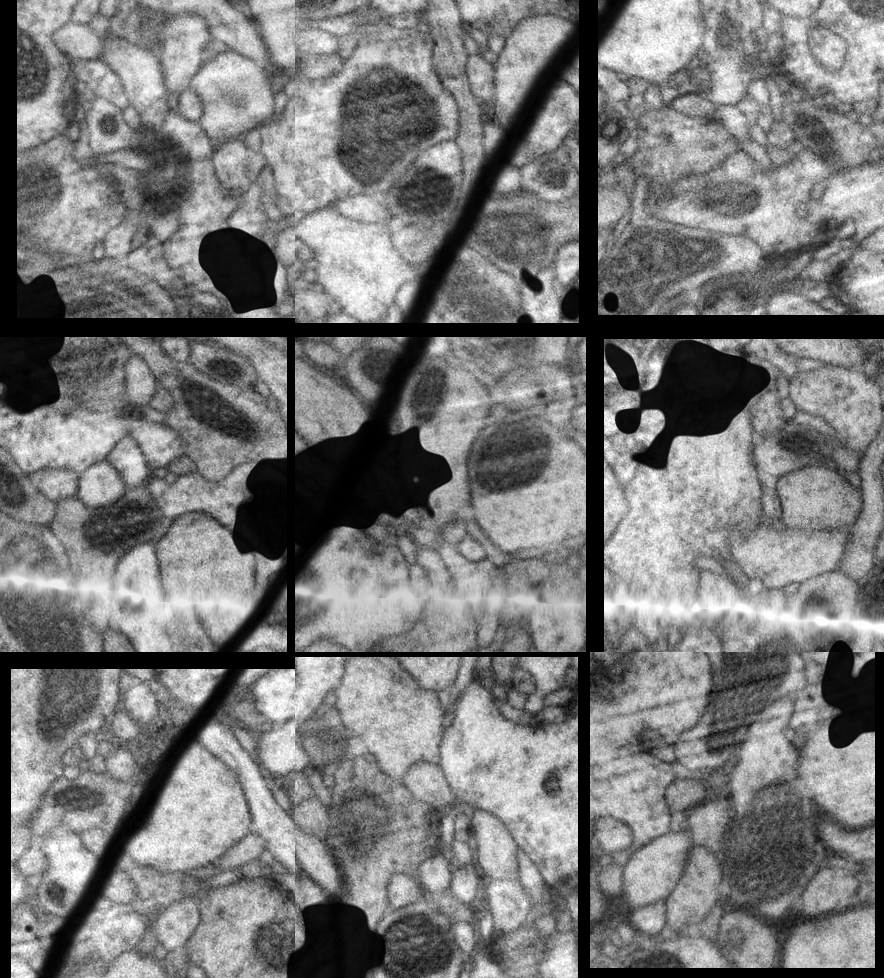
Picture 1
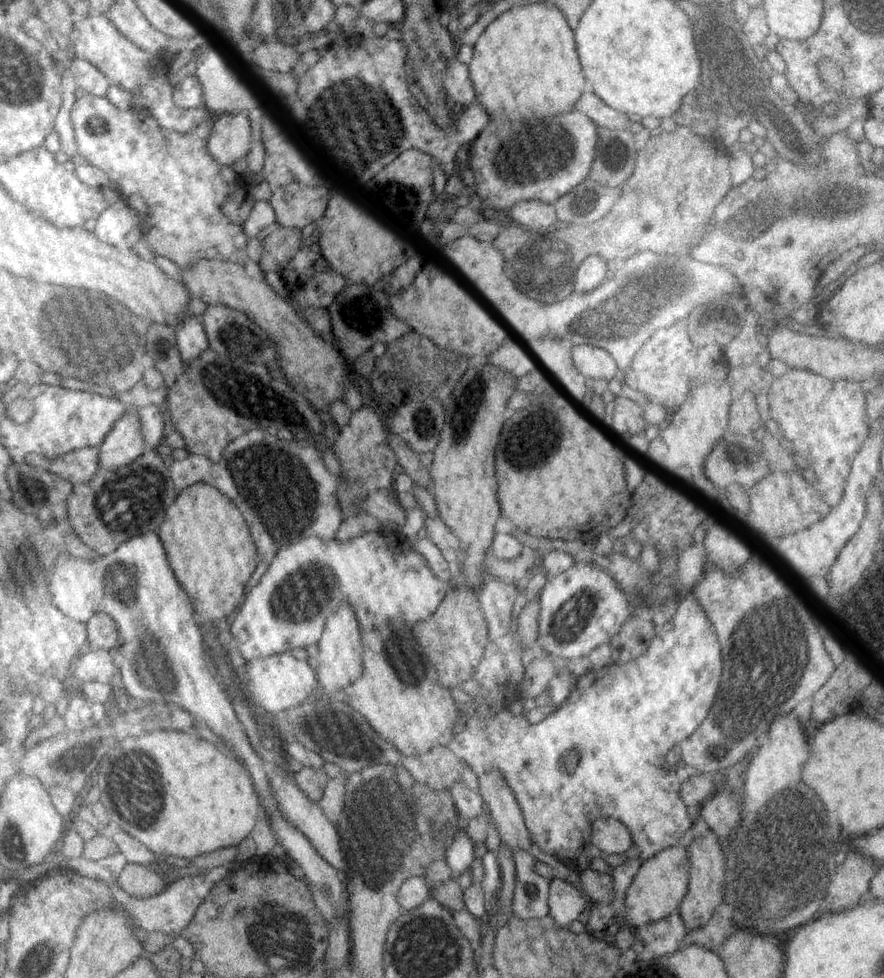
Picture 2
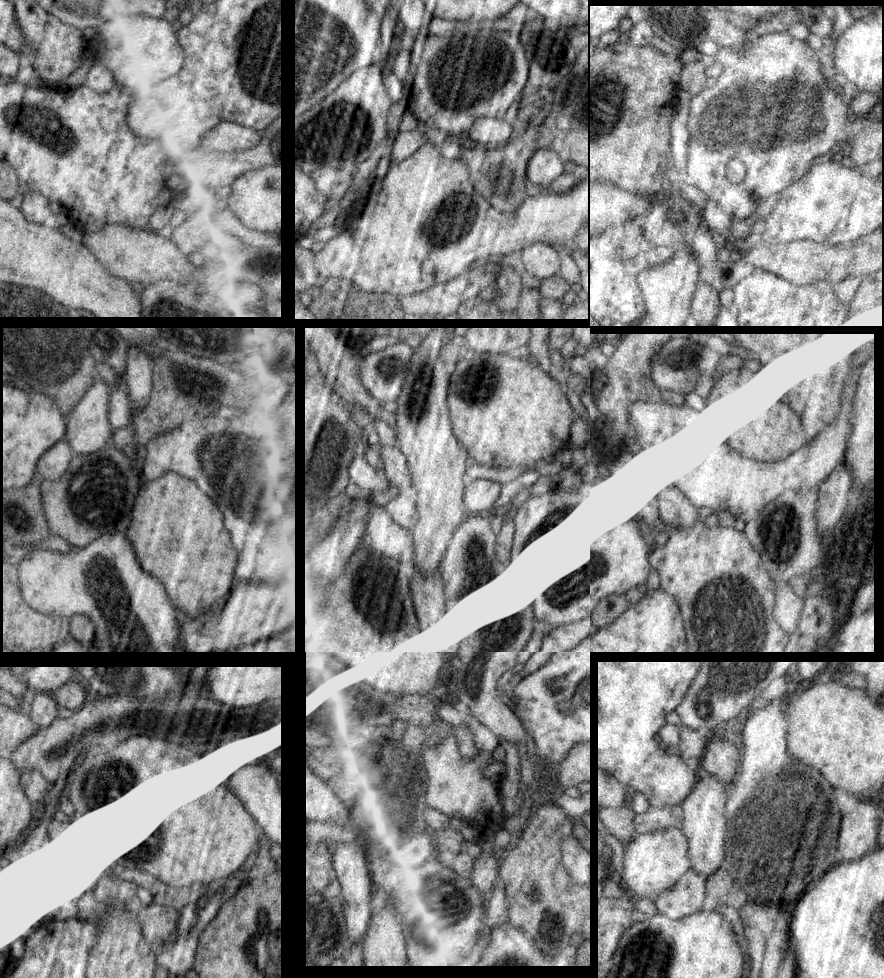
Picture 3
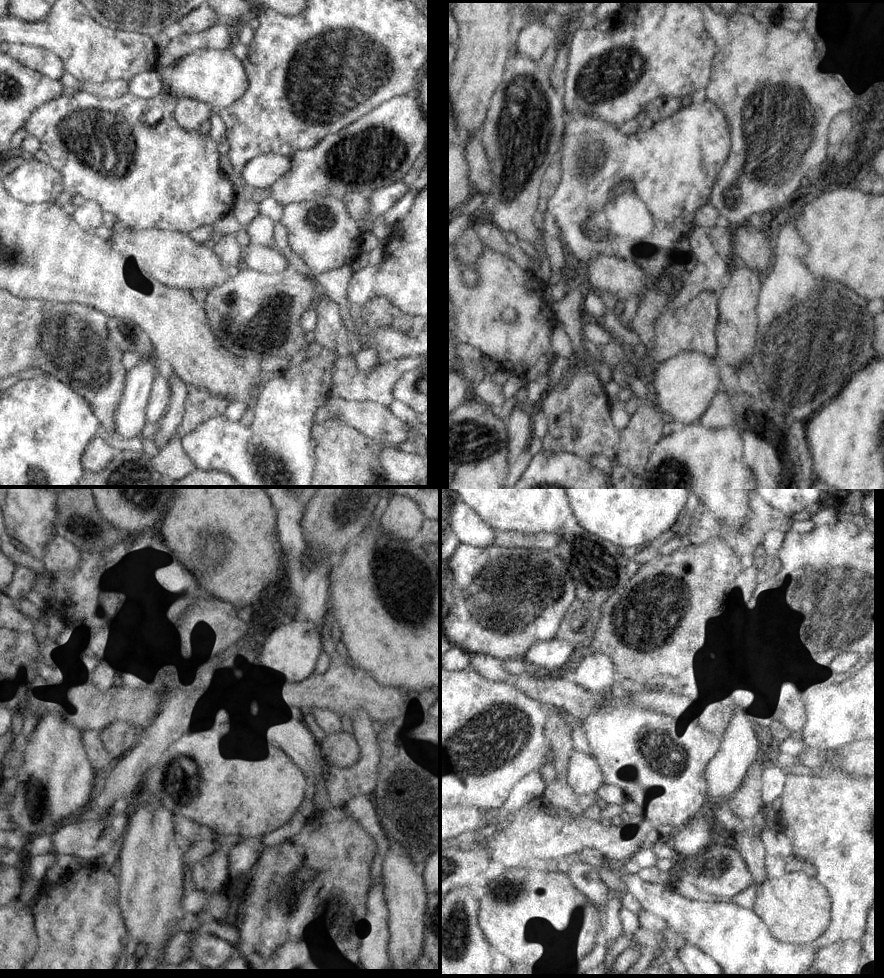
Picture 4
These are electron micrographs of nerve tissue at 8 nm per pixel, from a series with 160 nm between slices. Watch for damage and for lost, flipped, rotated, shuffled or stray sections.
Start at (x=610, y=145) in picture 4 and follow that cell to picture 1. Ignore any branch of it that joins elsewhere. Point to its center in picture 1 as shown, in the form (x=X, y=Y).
(x=554, y=786)

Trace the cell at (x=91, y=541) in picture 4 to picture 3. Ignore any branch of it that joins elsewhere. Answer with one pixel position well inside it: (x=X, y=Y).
(x=20, y=514)

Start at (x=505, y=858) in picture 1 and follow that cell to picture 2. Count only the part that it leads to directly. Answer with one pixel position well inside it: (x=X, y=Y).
(x=504, y=810)

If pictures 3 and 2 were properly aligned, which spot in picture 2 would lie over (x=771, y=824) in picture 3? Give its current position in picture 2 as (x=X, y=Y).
(x=760, y=864)

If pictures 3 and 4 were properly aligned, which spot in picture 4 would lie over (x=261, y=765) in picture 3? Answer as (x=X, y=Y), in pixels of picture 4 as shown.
(x=309, y=722)

